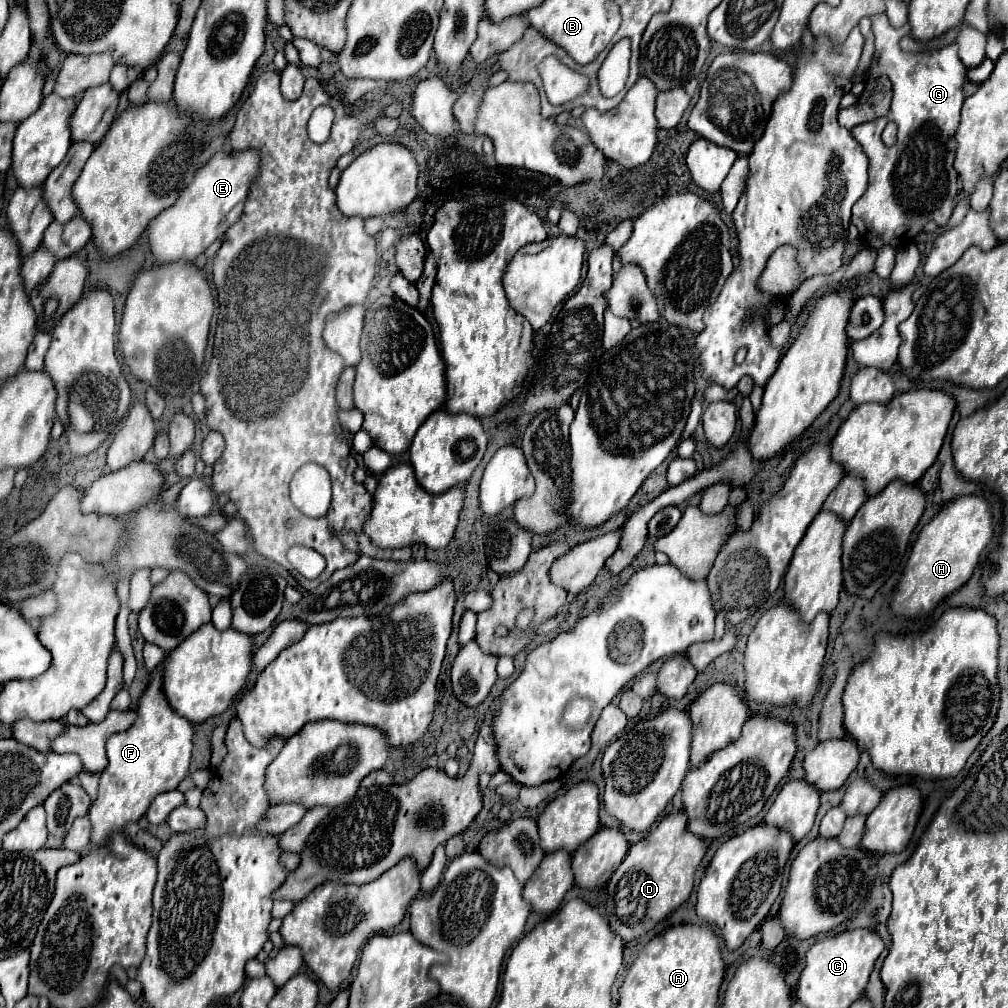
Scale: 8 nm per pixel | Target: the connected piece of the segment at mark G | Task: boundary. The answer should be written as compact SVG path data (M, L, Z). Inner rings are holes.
M884 13L872 17L872 31L876 37L876 51L868 69L866 91L858 101L864 103L870 97L876 78L882 73L888 73L894 97L888 115L860 123L852 129L852 135L870 159L868 189L854 203L852 223L858 227L866 243L870 243L870 235L874 235L882 241L880 245L900 249L904 243L910 243L928 221L946 225L952 215L958 189L958 177L952 167L956 153L954 131L960 123L960 107L964 103L962 85L966 83L966 67L958 57L956 43L934 49L932 53L914 55L902 51L898 41L910 33L910 27L904 25L894 29ZM890 121L898 125L898 141L896 145L886 147L880 135Z

